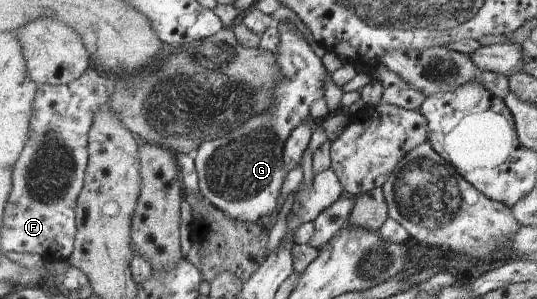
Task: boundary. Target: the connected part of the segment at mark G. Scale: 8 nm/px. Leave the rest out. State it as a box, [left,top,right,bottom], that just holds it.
[193,20,329,224]

